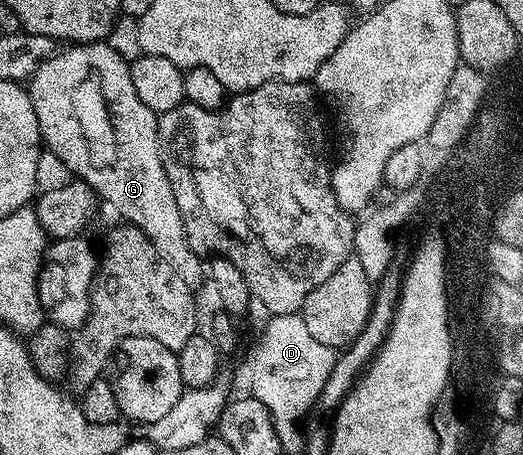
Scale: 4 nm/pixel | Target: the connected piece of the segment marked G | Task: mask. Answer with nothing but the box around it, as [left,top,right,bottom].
[27,41,203,287]

